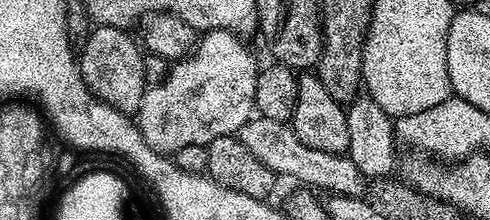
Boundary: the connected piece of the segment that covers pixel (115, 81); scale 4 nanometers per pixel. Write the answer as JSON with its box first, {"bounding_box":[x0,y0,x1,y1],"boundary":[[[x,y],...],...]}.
{"bounding_box":[78,26,146,114],"boundary":[[[106,26],[93,27],[88,33],[84,47],[79,49],[78,63],[80,73],[86,86],[100,100],[105,100],[111,108],[117,108],[125,114],[136,114],[144,97],[146,83],[143,72],[145,53],[141,45],[128,37],[129,33],[122,28]]]}

